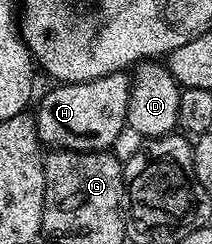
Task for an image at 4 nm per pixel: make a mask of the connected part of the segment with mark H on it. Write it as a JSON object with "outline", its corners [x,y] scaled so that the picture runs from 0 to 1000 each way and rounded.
{"outline":[[[599,291],[363,344],[269,340],[160,443],[193,594],[307,623],[481,623],[594,541],[627,316]]]}

